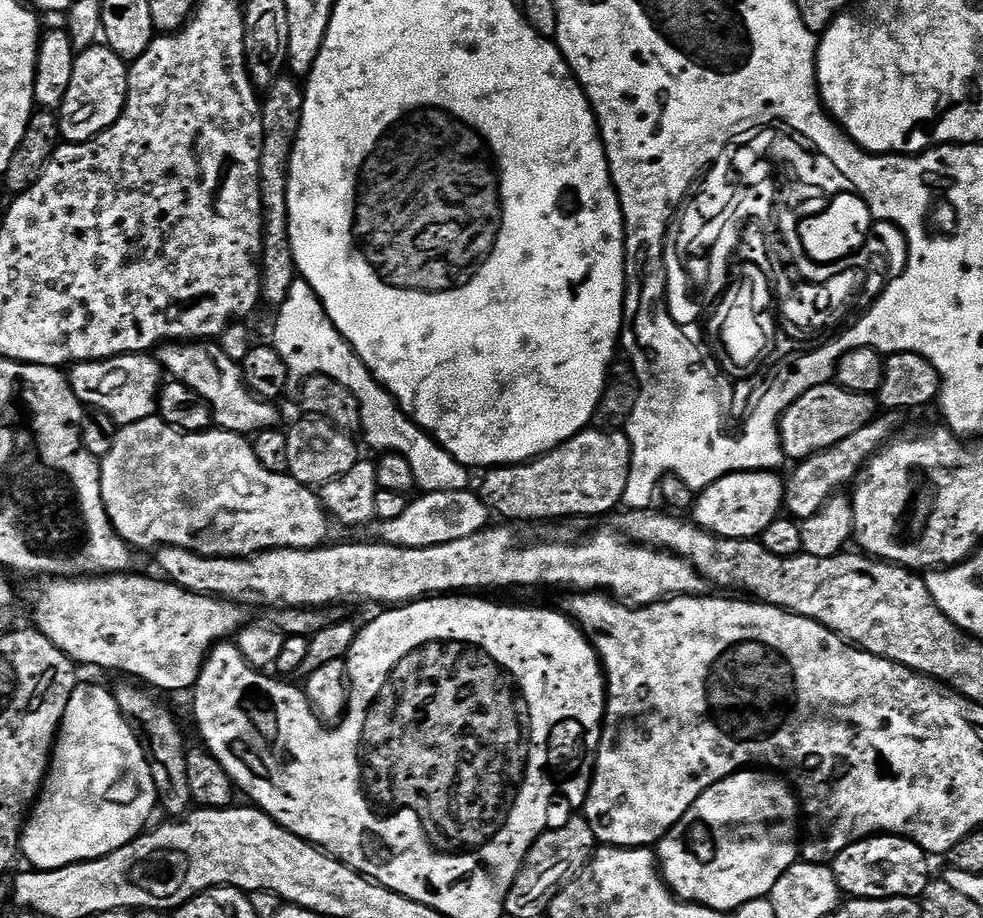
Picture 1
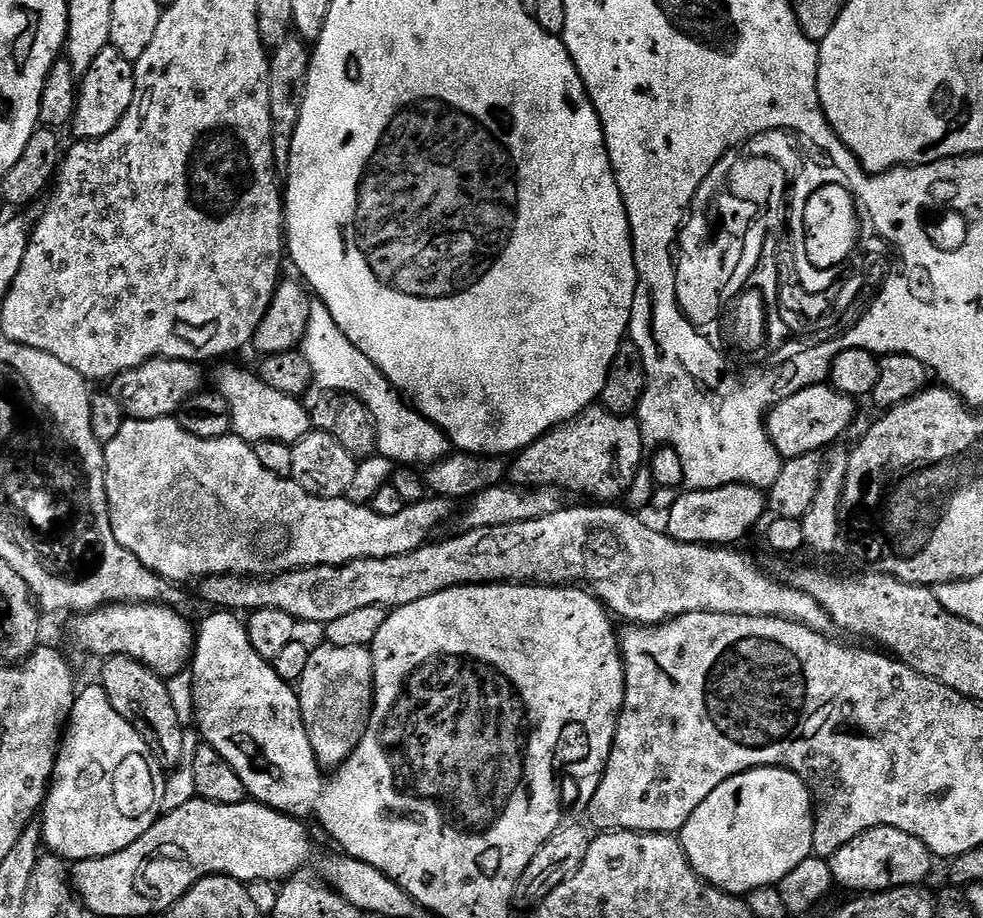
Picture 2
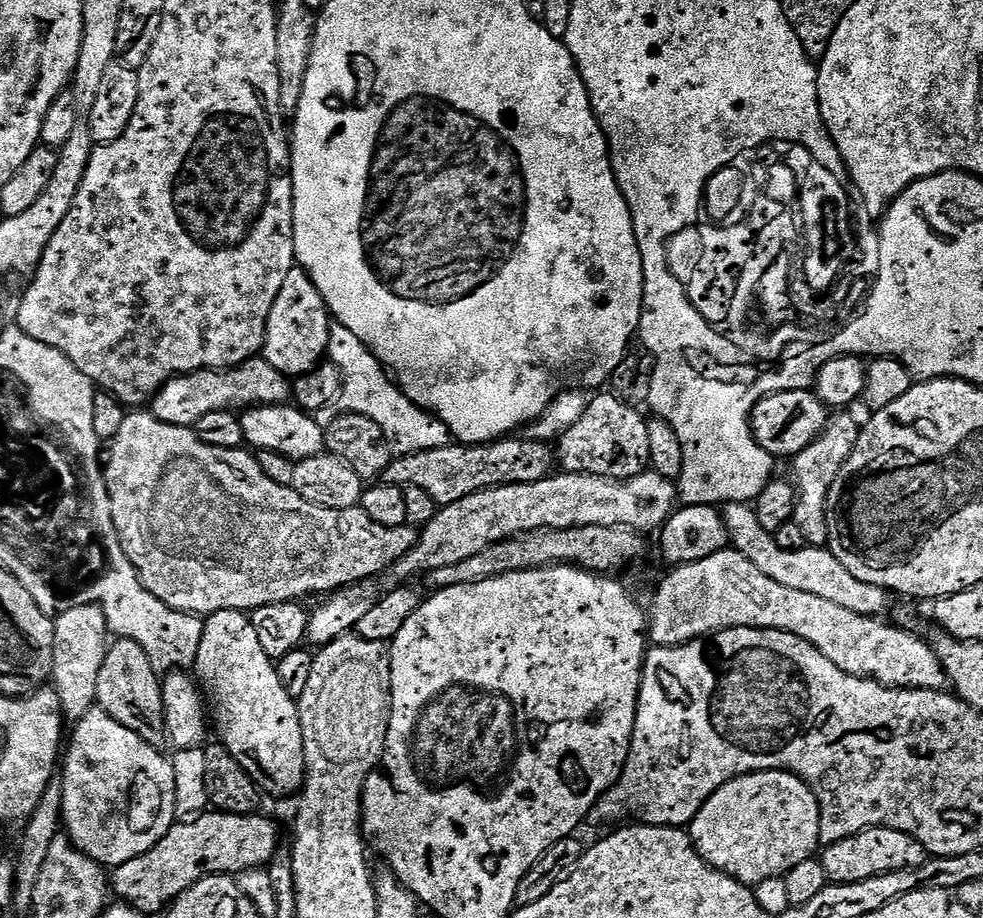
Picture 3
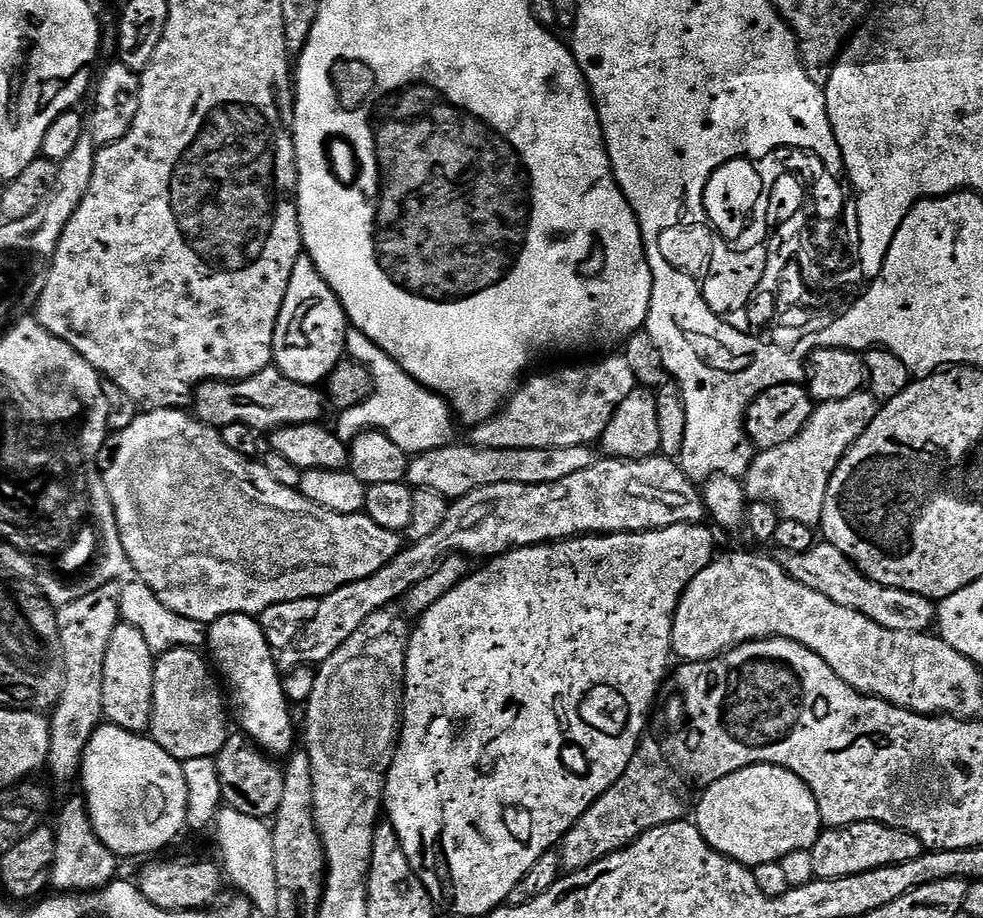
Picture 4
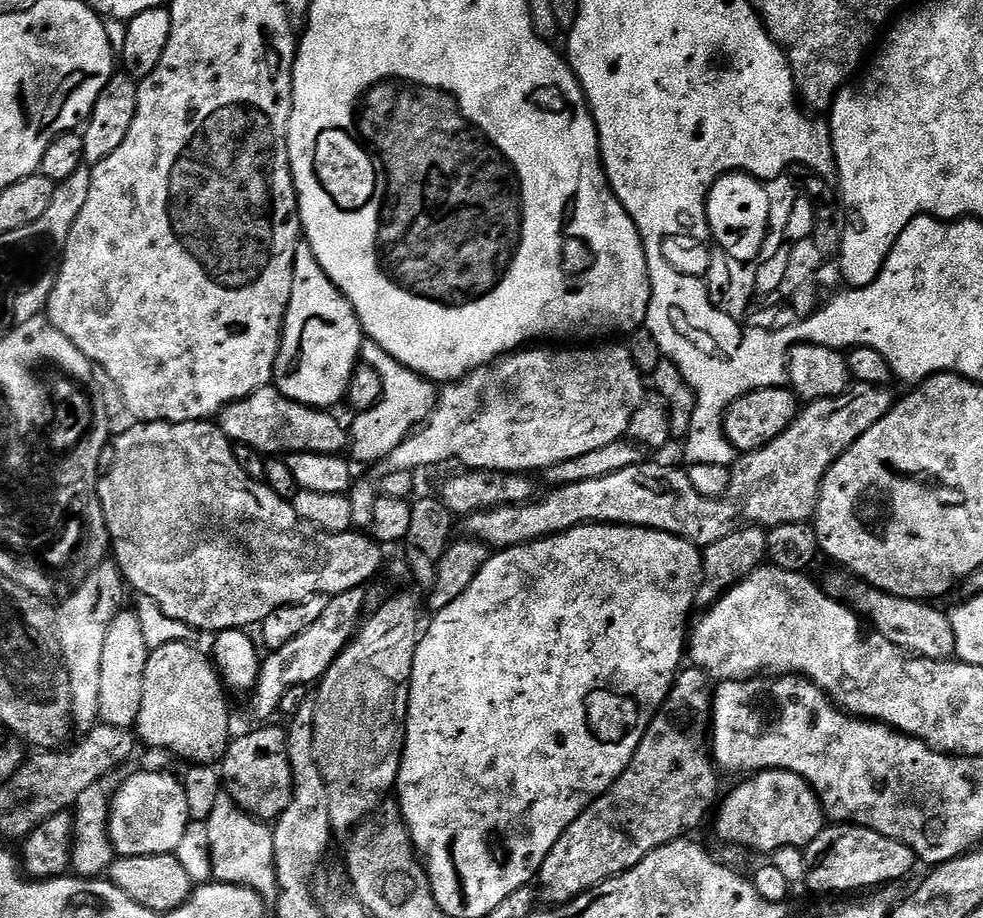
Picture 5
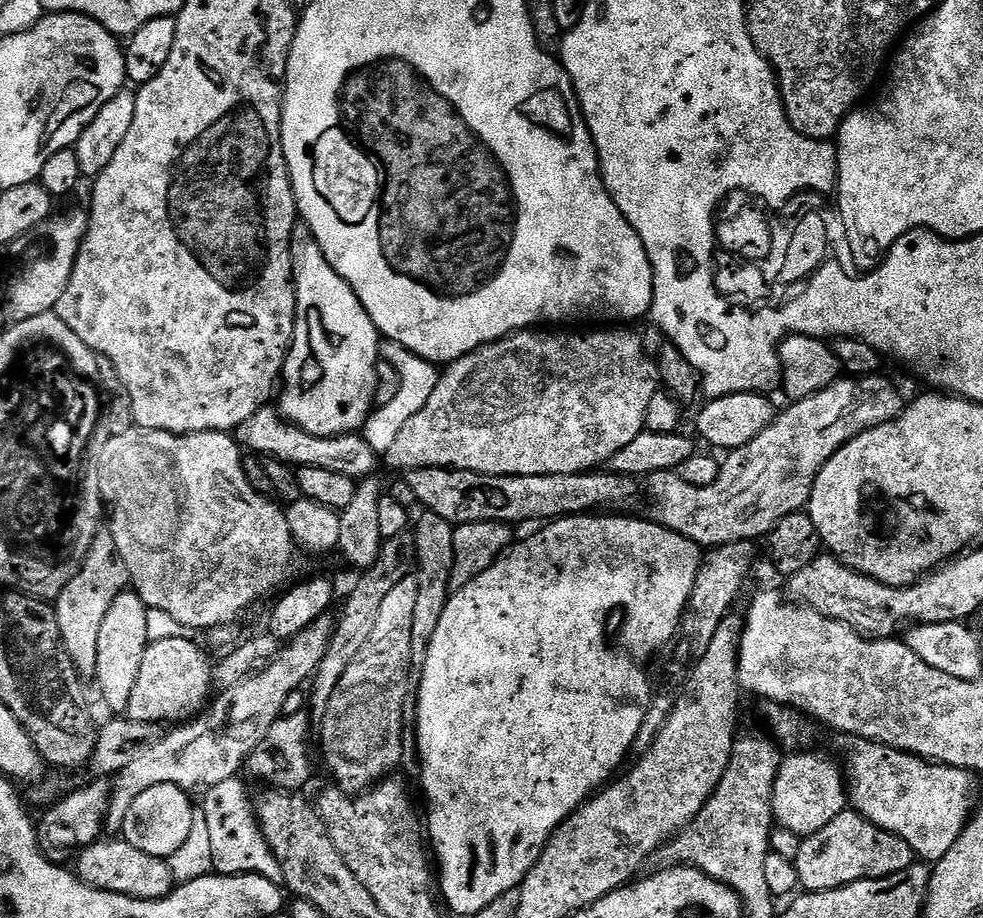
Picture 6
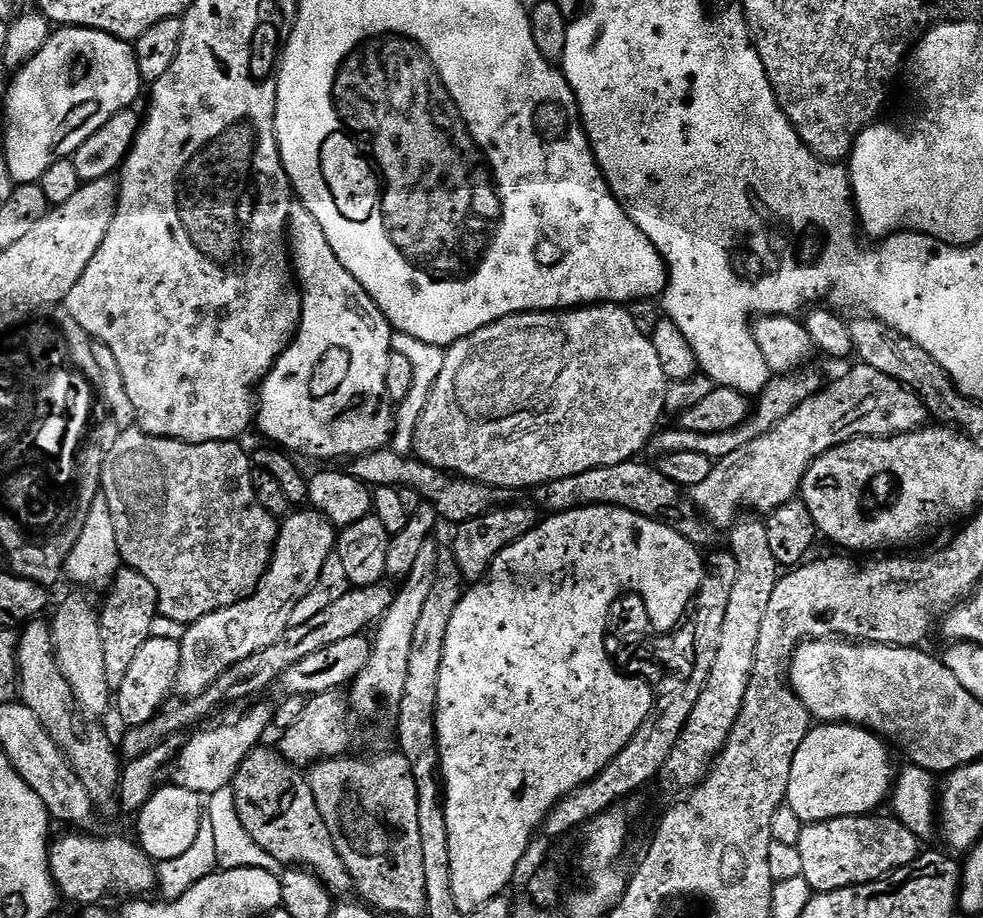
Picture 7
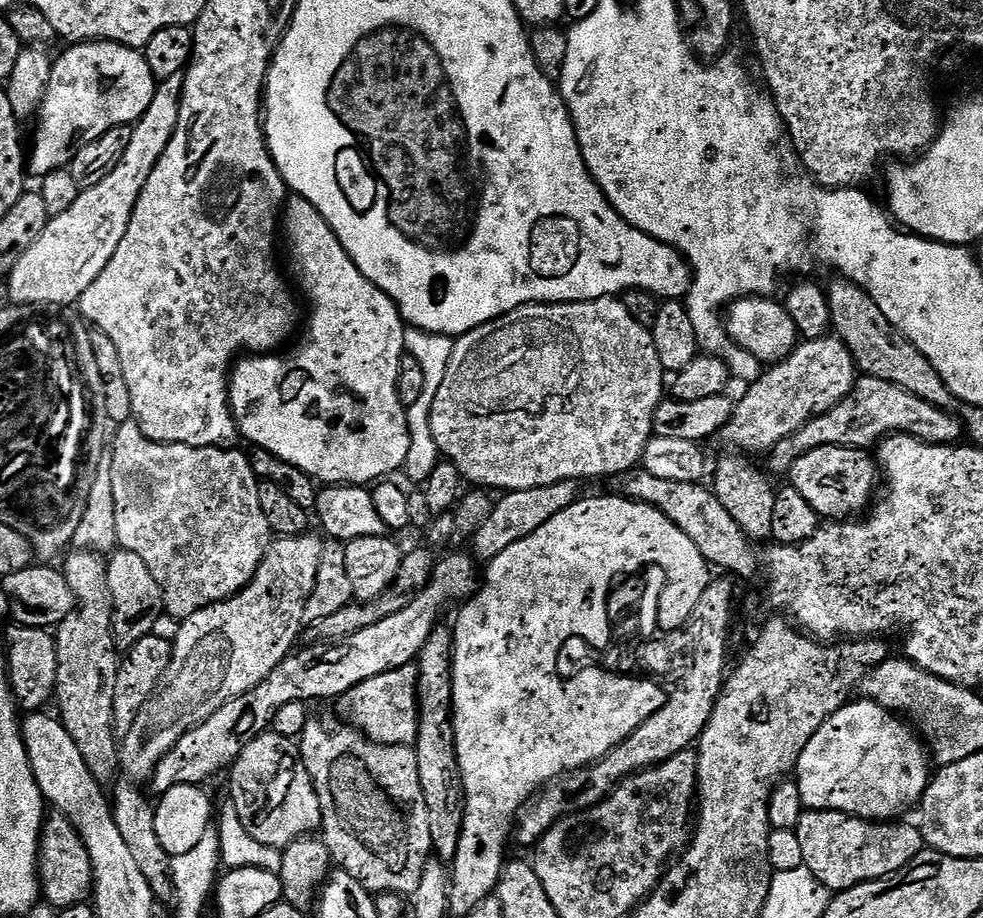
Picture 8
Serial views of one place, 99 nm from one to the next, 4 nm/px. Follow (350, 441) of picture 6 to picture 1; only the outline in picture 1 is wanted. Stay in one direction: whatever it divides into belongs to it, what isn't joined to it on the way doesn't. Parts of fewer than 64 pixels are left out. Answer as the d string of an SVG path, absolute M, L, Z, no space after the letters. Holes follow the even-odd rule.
M131 352L125 356L111 356L108 360L88 360L84 364L71 365L67 373L70 386L81 404L89 409L105 412L117 426L142 422L146 418L157 415L160 389L162 387L162 369L159 359L152 354Z

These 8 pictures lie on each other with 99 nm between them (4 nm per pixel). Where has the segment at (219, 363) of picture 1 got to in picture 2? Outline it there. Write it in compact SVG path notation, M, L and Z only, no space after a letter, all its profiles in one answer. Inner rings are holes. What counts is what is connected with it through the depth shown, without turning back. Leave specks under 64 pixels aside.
M232 362L225 363L216 372L215 391L225 400L232 410L232 432L249 444L255 445L264 440L279 440L293 445L304 435L313 431L312 417L307 407L300 405L295 396L282 394L282 390L274 390L274 386L266 386L255 371L243 372L235 368Z

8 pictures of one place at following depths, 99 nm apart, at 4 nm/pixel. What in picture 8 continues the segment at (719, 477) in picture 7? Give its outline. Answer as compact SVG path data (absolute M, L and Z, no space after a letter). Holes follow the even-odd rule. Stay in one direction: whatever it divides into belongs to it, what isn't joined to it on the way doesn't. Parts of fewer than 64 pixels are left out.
M864 378L852 389L845 400L839 400L830 411L815 416L802 430L790 438L778 442L771 449L772 464L776 468L791 469L800 456L805 456L815 448L868 448L879 445L880 441L893 434L907 434L924 440L927 444L955 445L962 436L962 424L951 412L943 412L925 400L903 392L898 386L881 380Z

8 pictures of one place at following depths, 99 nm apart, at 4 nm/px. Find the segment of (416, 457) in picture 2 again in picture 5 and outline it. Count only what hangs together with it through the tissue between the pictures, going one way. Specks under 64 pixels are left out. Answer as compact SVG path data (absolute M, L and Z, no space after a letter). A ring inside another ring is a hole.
M365 343L362 360L363 363L372 364L382 374L384 397L372 408L359 413L355 417L357 420L350 424L350 453L353 461L361 460L364 464L375 465L387 458L390 450L397 448L412 429L428 417L438 399L438 388L428 377L400 363L379 344Z

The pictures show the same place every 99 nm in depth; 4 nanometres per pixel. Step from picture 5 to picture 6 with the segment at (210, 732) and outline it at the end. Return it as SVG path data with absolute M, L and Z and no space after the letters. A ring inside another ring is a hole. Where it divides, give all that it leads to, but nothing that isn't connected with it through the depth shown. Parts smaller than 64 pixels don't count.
M184 636L153 639L142 658L142 670L128 703L128 712L134 720L180 722L185 719L184 712L199 713L209 703L211 688L214 688L213 661L208 661L207 654L194 641Z

